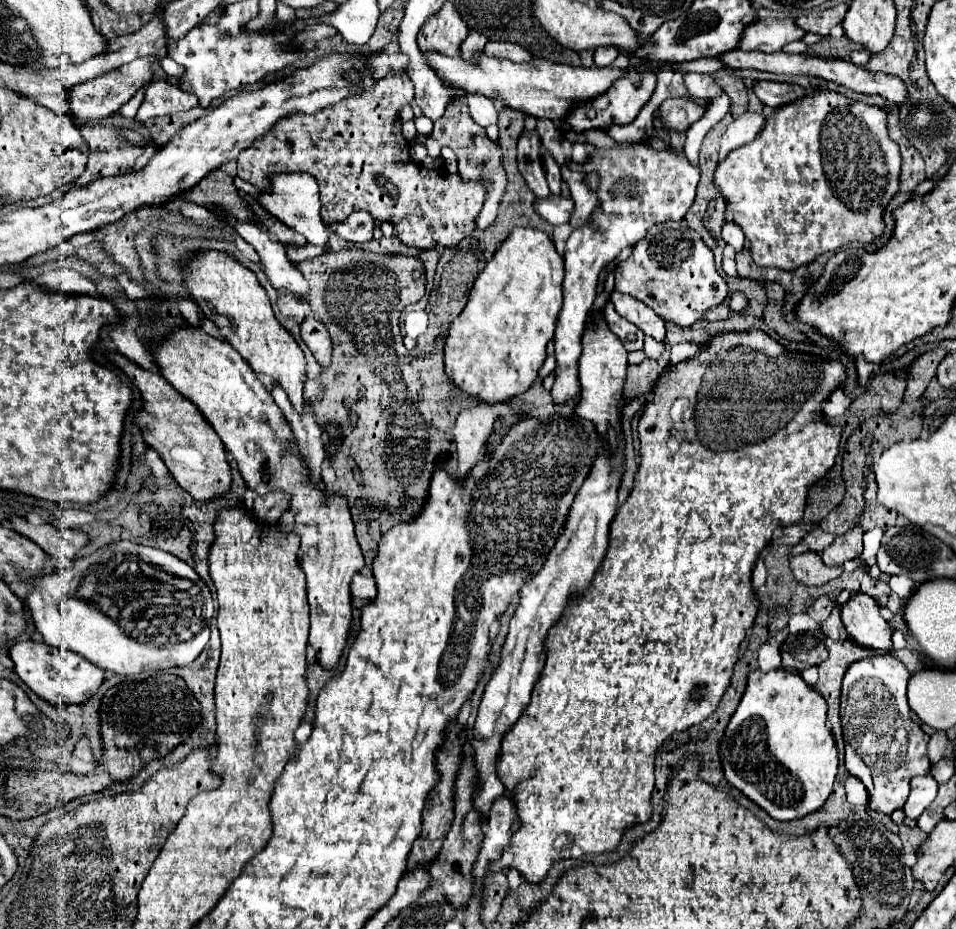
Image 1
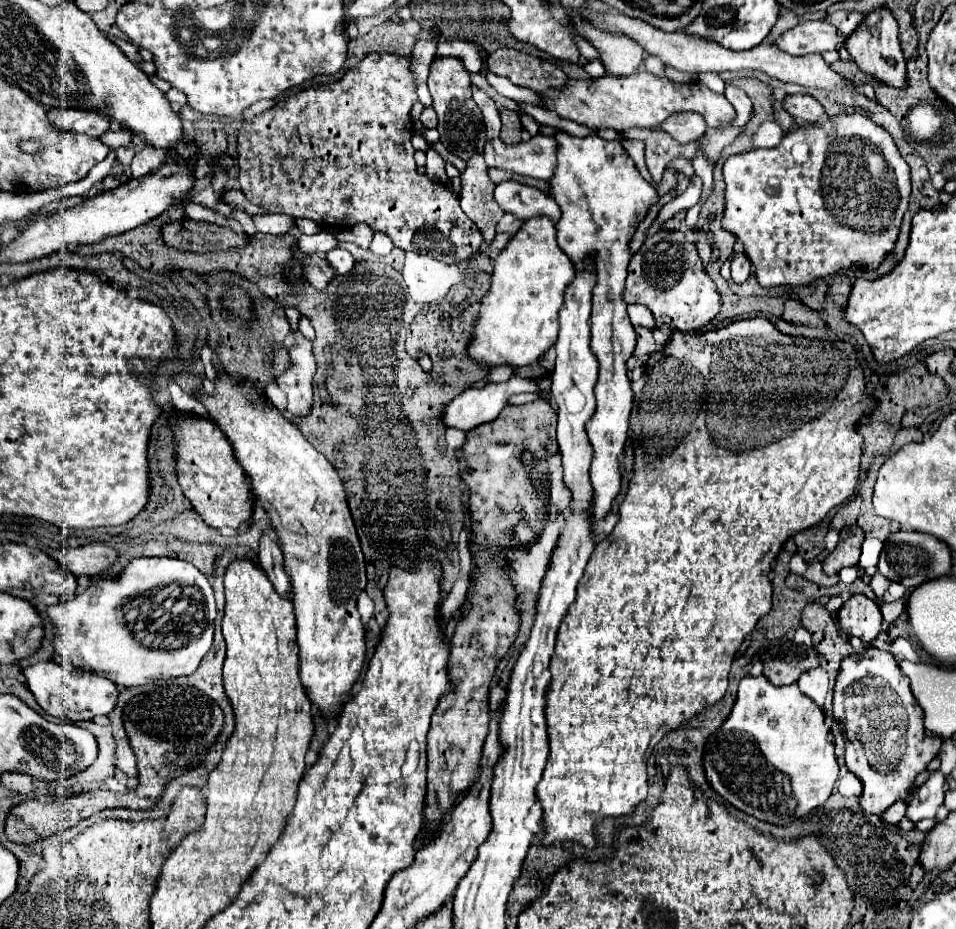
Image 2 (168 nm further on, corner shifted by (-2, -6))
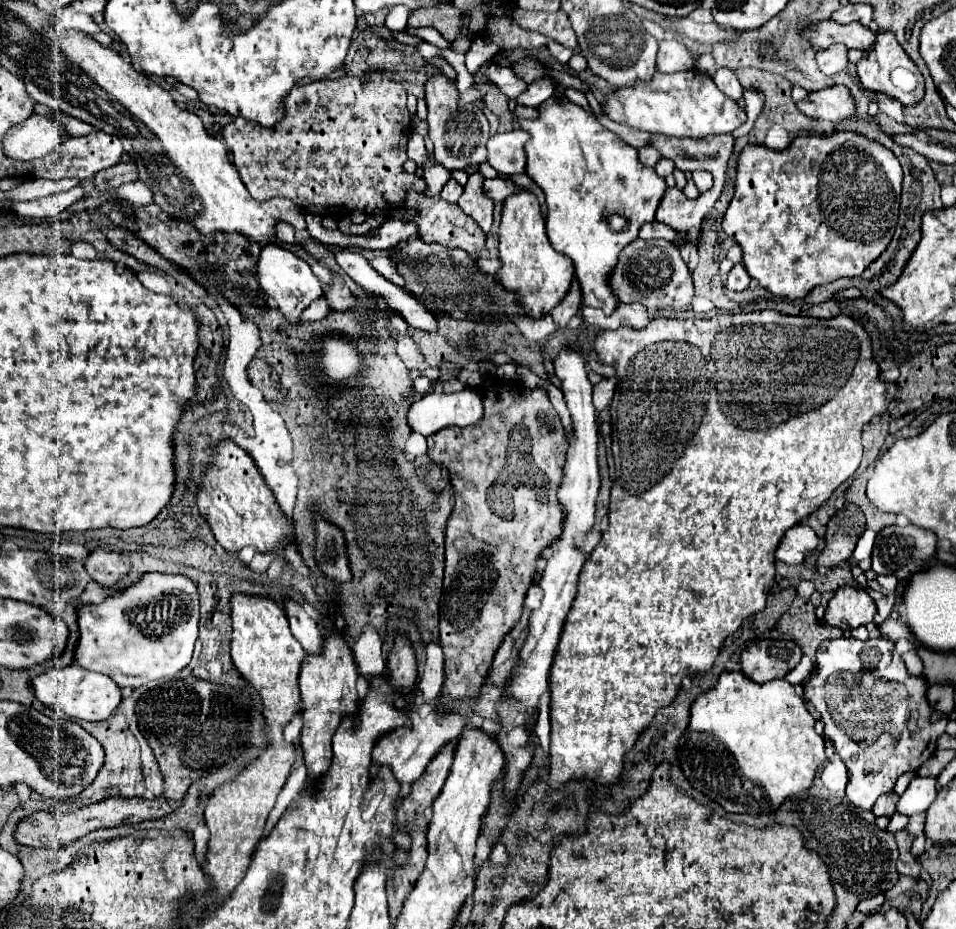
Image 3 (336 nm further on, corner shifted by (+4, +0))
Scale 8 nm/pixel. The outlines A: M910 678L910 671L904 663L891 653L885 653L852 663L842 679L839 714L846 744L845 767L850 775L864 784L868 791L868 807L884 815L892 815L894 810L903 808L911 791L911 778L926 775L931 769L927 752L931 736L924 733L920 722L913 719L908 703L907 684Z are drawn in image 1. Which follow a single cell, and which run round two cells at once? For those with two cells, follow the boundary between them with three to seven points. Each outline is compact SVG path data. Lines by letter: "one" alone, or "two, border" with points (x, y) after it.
A: one

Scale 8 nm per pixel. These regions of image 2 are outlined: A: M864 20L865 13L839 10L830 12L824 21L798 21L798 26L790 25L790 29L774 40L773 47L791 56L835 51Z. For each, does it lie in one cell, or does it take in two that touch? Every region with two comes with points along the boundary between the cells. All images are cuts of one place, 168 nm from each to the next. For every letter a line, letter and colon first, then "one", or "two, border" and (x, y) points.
A: two, border (824, 20), (840, 35), (845, 37)

